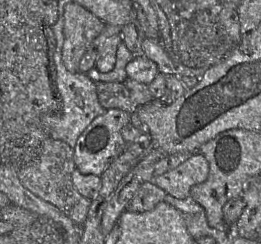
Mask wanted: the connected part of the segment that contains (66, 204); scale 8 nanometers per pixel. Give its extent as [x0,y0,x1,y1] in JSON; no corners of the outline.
[17,138,91,226]

